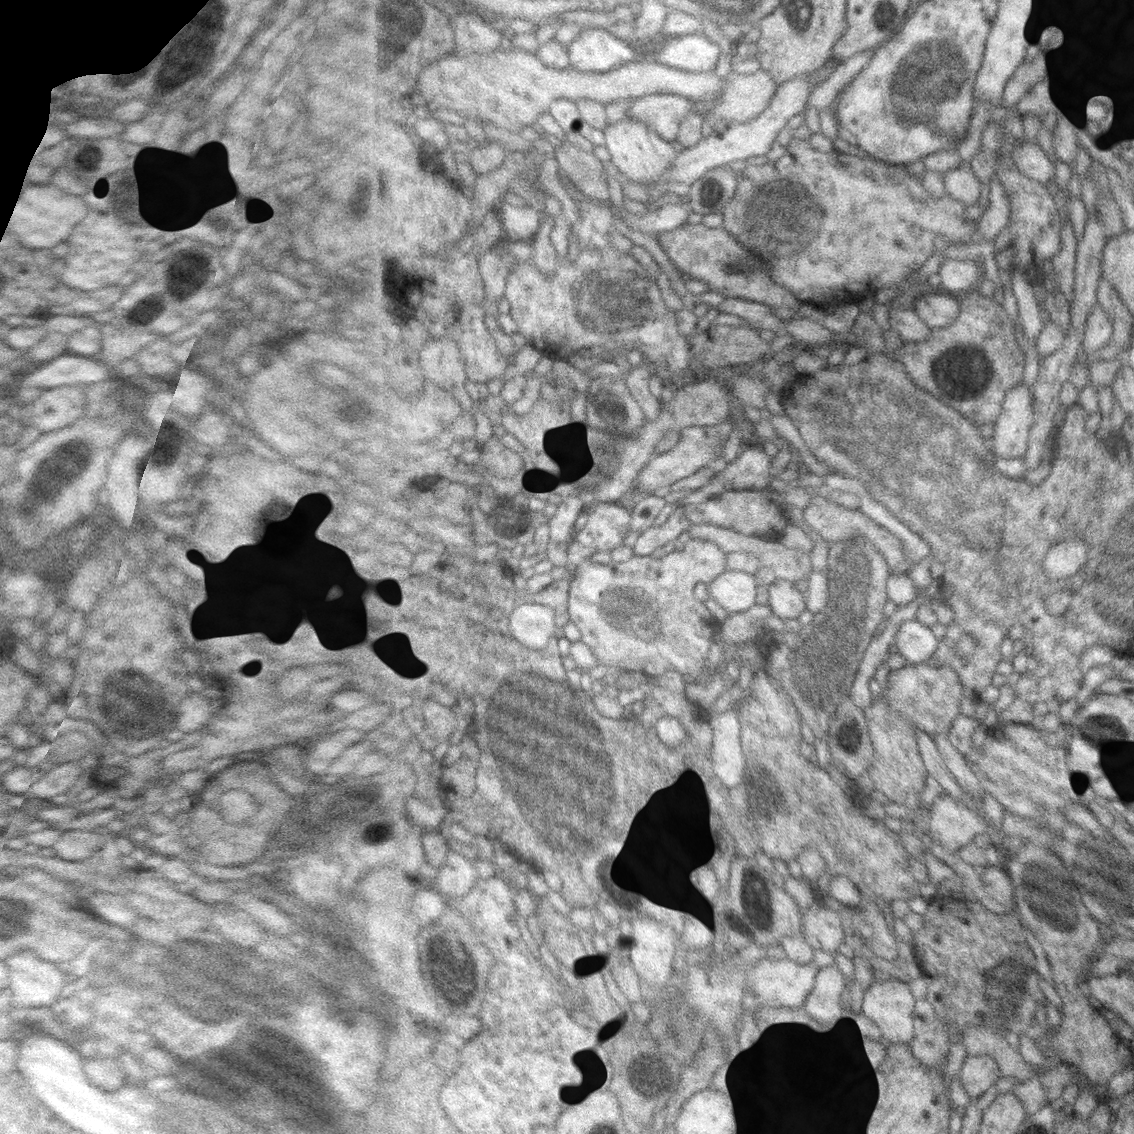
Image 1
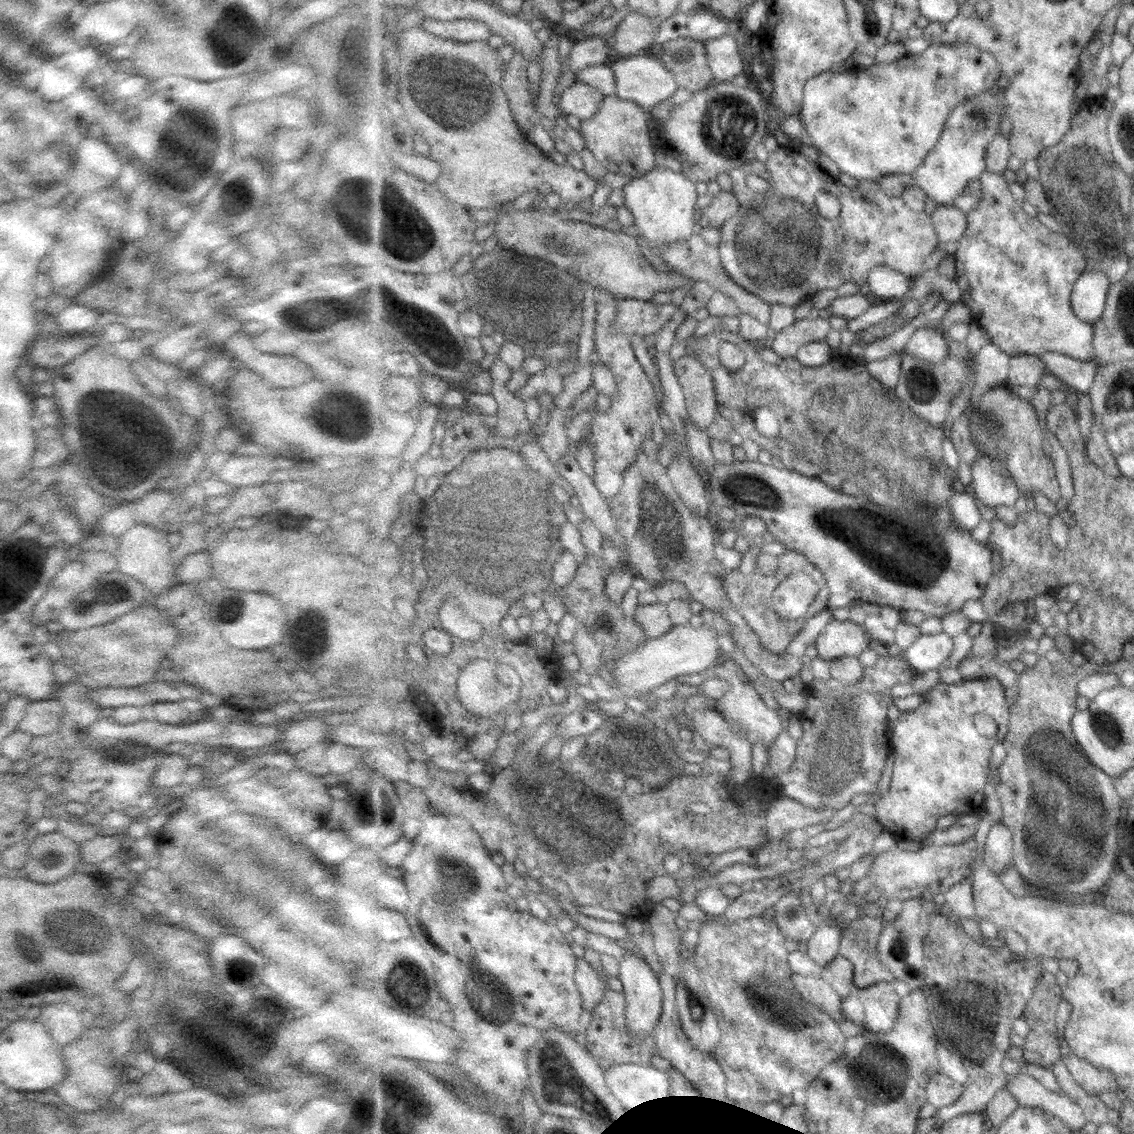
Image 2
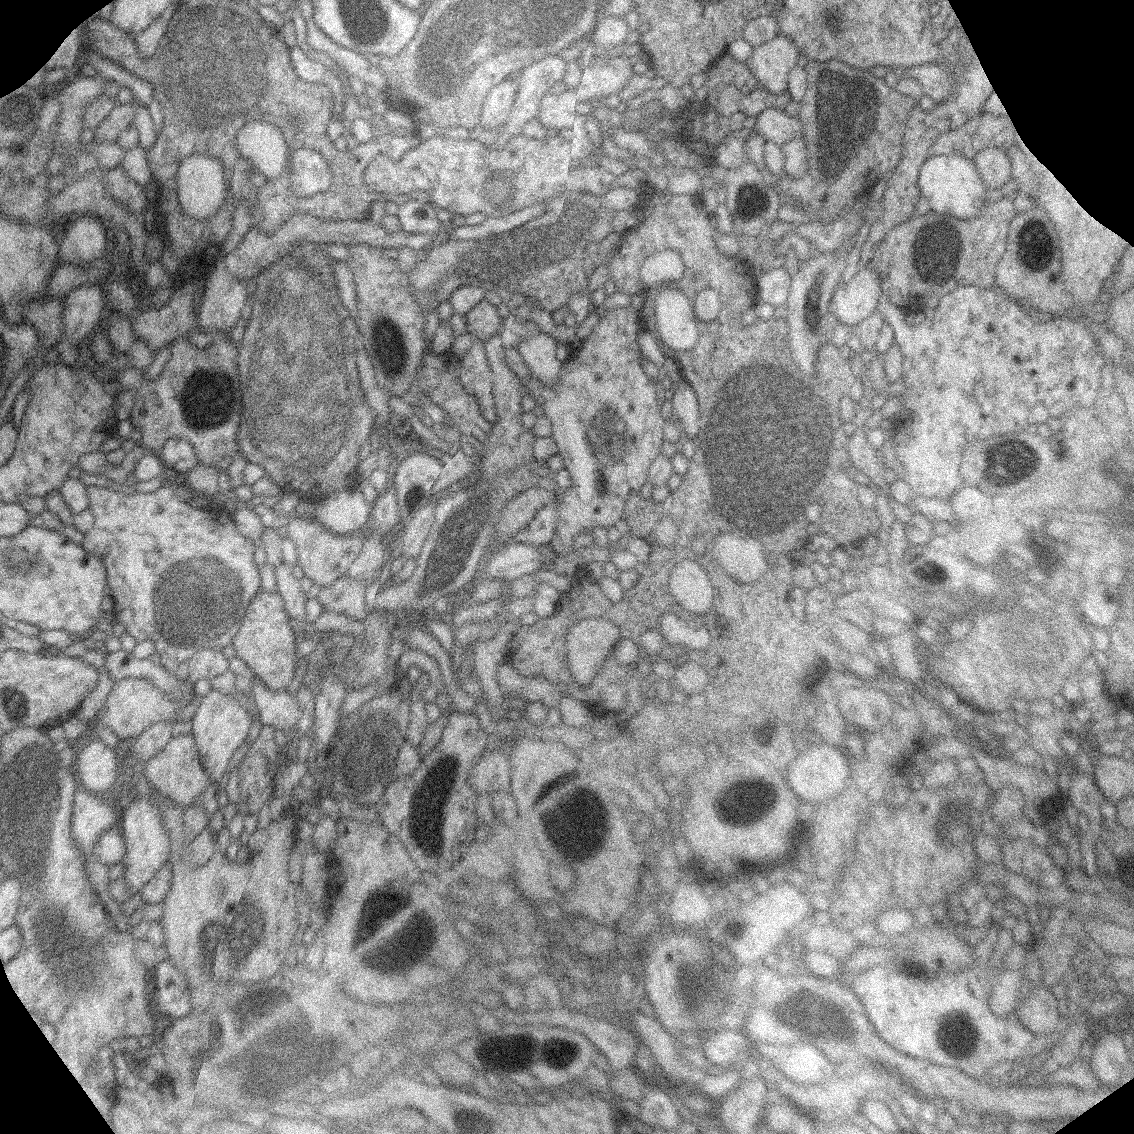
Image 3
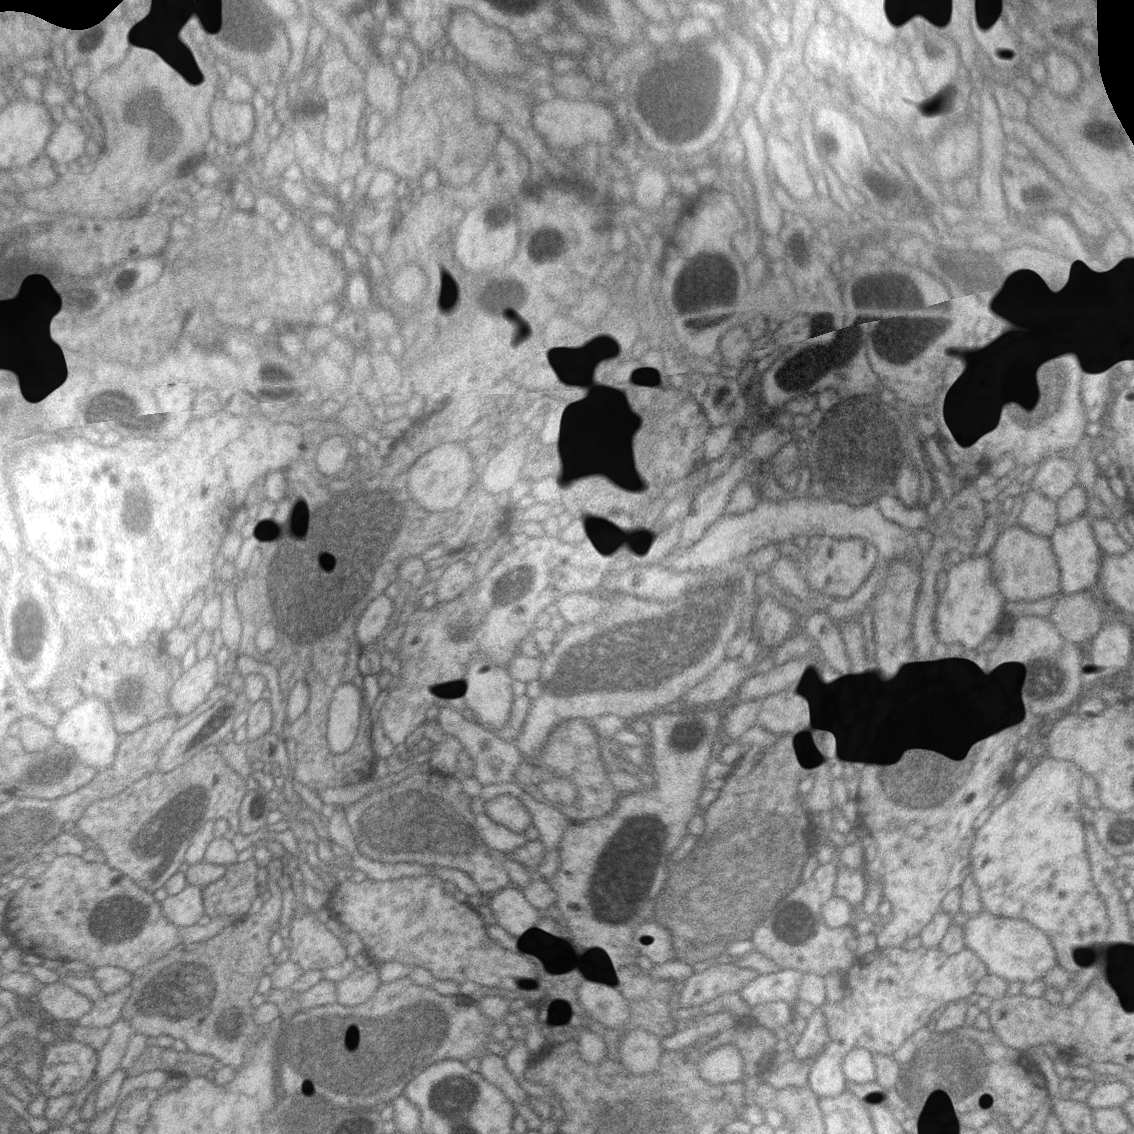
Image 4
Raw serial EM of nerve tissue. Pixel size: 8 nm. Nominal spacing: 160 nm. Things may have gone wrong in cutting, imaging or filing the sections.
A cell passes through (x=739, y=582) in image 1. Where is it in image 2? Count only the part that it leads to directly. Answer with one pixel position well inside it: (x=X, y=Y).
(x=686, y=650)

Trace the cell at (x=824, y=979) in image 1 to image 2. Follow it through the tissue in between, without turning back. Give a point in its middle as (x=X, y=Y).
(x=826, y=945)

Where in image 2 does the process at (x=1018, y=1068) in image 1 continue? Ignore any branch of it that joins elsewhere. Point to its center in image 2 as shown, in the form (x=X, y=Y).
(x=1027, y=1091)

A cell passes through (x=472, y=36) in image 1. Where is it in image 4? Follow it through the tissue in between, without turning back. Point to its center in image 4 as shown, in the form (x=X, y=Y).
(x=1094, y=389)

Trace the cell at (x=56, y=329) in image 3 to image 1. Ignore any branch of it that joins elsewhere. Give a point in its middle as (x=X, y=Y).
(x=1123, y=319)

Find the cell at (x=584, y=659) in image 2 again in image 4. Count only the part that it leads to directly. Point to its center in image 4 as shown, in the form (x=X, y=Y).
(x=456, y=578)

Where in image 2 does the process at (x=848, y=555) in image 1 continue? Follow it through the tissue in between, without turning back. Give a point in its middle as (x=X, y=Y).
(x=845, y=746)

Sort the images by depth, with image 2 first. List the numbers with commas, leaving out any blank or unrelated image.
2, 4, 3, 1

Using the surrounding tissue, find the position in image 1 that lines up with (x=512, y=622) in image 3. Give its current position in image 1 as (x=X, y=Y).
(x=535, y=454)

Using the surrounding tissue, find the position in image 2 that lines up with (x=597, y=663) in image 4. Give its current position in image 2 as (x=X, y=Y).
(x=669, y=553)

